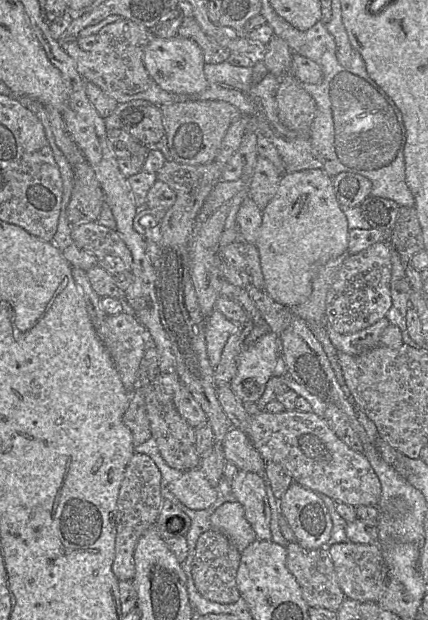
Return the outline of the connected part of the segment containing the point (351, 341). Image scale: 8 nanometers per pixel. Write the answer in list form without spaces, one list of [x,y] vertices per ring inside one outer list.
[[[381,318],[373,325],[353,334],[340,334],[332,328],[327,328],[330,340],[338,352],[349,355],[359,355],[380,345],[380,336],[389,321]]]

